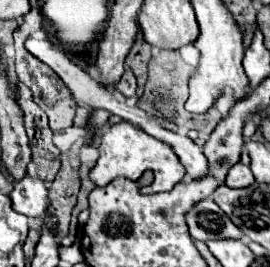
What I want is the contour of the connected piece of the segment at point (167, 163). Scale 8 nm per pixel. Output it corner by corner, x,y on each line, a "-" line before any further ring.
120,122
120,124
110,126
108,132
102,134
98,150
100,150
100,158
98,158
96,166
90,170
90,180
96,186
106,186
108,182
112,182
118,176
136,182
142,176
142,172
152,170
154,172
152,184
144,186
140,192
142,194
154,194
154,192
172,190
186,174
186,170
180,164
180,160
178,160
176,152
172,150
172,146
168,146
166,142
146,134
142,128
138,128
138,126
130,124
130,122

